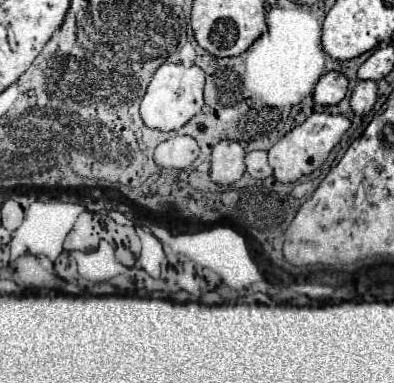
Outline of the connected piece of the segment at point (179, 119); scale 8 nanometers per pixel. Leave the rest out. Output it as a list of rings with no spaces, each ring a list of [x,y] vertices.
[[[181,63],[161,65],[155,71],[155,75],[153,75],[143,99],[141,99],[143,123],[151,129],[157,129],[157,131],[181,129],[203,107],[203,83],[205,83],[205,73],[195,65],[191,65],[191,67],[185,67]]]

